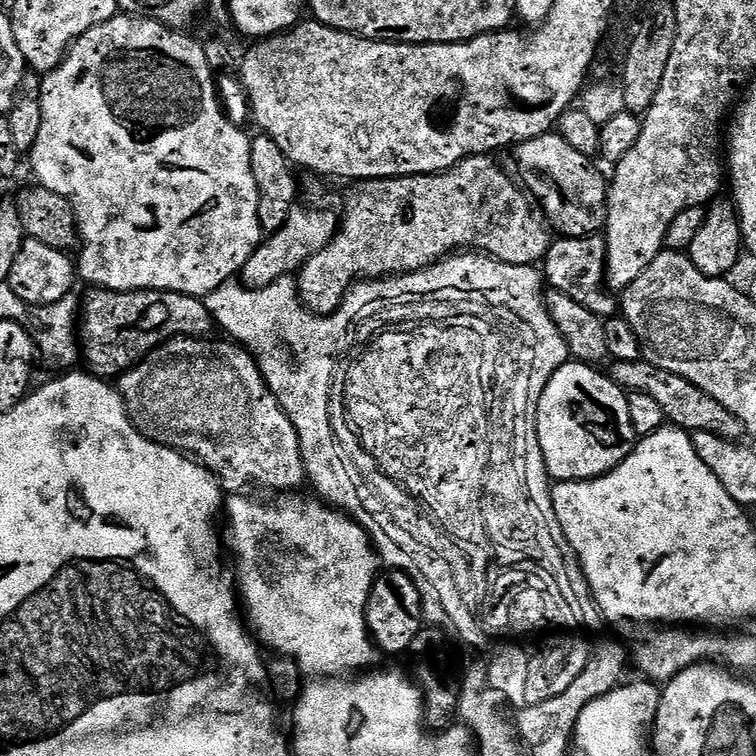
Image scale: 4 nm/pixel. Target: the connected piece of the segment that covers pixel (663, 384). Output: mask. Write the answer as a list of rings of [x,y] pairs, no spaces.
[[[638,359],[634,362],[615,361],[611,365],[610,375],[615,384],[624,389],[625,393],[637,392],[646,394],[649,398],[655,398],[658,406],[662,406],[662,414],[669,425],[683,428],[685,433],[709,432],[724,440],[740,442],[745,439],[746,433],[742,422],[722,402],[710,398],[706,390],[698,390],[694,382],[686,382],[678,374],[670,374],[670,370],[662,370],[662,366],[654,366],[646,359]]]

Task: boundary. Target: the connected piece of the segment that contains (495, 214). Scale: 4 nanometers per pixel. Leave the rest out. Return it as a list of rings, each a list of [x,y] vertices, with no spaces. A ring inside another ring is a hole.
[[[491,155],[467,156],[462,164],[456,164],[447,174],[436,172],[433,176],[363,181],[361,188],[364,189],[349,198],[344,216],[342,212],[336,237],[324,250],[311,256],[298,273],[300,300],[304,307],[319,316],[330,316],[340,311],[345,294],[357,282],[421,271],[457,250],[475,250],[507,264],[535,265],[543,261],[554,239],[549,225],[538,215],[527,191],[517,186],[514,180],[512,185],[511,178],[502,169],[495,168],[492,160]],[[476,172],[480,175],[480,185],[472,189]]]

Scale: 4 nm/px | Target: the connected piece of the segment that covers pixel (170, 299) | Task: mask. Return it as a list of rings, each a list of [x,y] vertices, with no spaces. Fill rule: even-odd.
[[[98,288],[89,291],[88,301],[82,304],[82,319],[78,324],[78,339],[83,355],[88,355],[87,367],[101,378],[119,378],[140,363],[148,353],[172,340],[175,336],[198,336],[201,338],[213,331],[214,321],[208,313],[208,307],[199,296],[187,296],[181,292],[166,290],[134,290],[133,292],[115,292]]]

